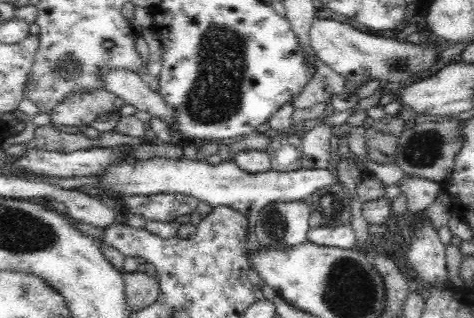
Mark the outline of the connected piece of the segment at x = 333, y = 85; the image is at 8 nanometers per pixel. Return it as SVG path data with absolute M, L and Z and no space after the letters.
M319 60L312 78L290 105L295 110L308 109L318 103L329 103L333 95L343 92L344 79Z

